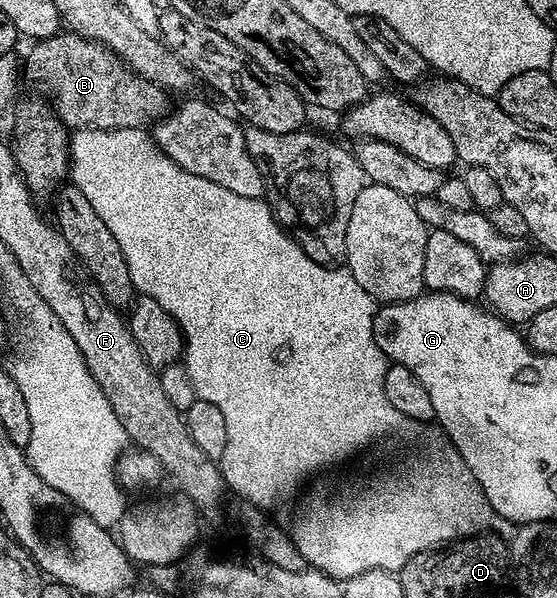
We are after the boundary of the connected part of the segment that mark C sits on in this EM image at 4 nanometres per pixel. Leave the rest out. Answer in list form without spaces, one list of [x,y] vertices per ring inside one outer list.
[[[83,127],[74,130],[69,145],[69,158],[72,186],[81,190],[83,197],[91,201],[95,213],[99,213],[103,225],[107,225],[107,229],[111,229],[111,233],[120,238],[123,257],[129,268],[153,267],[153,298],[162,301],[177,299],[175,318],[185,340],[183,362],[187,373],[192,375],[198,393],[203,393],[211,405],[219,405],[223,421],[227,421],[227,445],[223,449],[219,466],[228,490],[238,491],[248,504],[272,516],[288,533],[291,541],[295,541],[295,549],[303,553],[310,568],[338,581],[368,571],[397,573],[420,551],[432,551],[470,535],[489,533],[501,529],[497,527],[506,526],[506,519],[495,513],[479,481],[475,481],[471,469],[467,469],[467,461],[459,457],[455,445],[445,436],[440,426],[403,417],[403,413],[399,413],[399,409],[387,401],[383,381],[391,360],[375,341],[373,322],[379,306],[377,300],[371,297],[371,293],[367,293],[367,289],[363,289],[363,285],[359,285],[359,281],[355,281],[355,277],[344,266],[311,261],[307,253],[303,253],[300,242],[296,238],[289,239],[290,232],[277,222],[270,204],[264,198],[239,197],[239,193],[231,193],[231,189],[223,189],[223,185],[215,185],[215,181],[207,181],[207,177],[187,173],[187,169],[175,165],[175,161],[157,147],[152,134],[143,127],[110,131]]]

